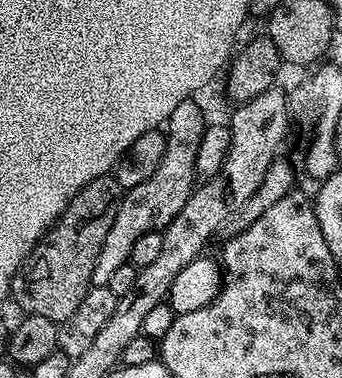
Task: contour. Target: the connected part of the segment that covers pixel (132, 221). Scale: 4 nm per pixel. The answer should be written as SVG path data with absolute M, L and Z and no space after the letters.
M189 97L175 106L165 123L166 144L158 169L147 182L124 193L111 230L107 232L100 248L95 270L92 271L94 287L108 287L119 266L128 263L131 247L138 238L145 233L164 231L192 194L197 182L195 158L198 156L199 142L202 141L207 127L207 120L204 120L203 112L195 101L196 99Z

